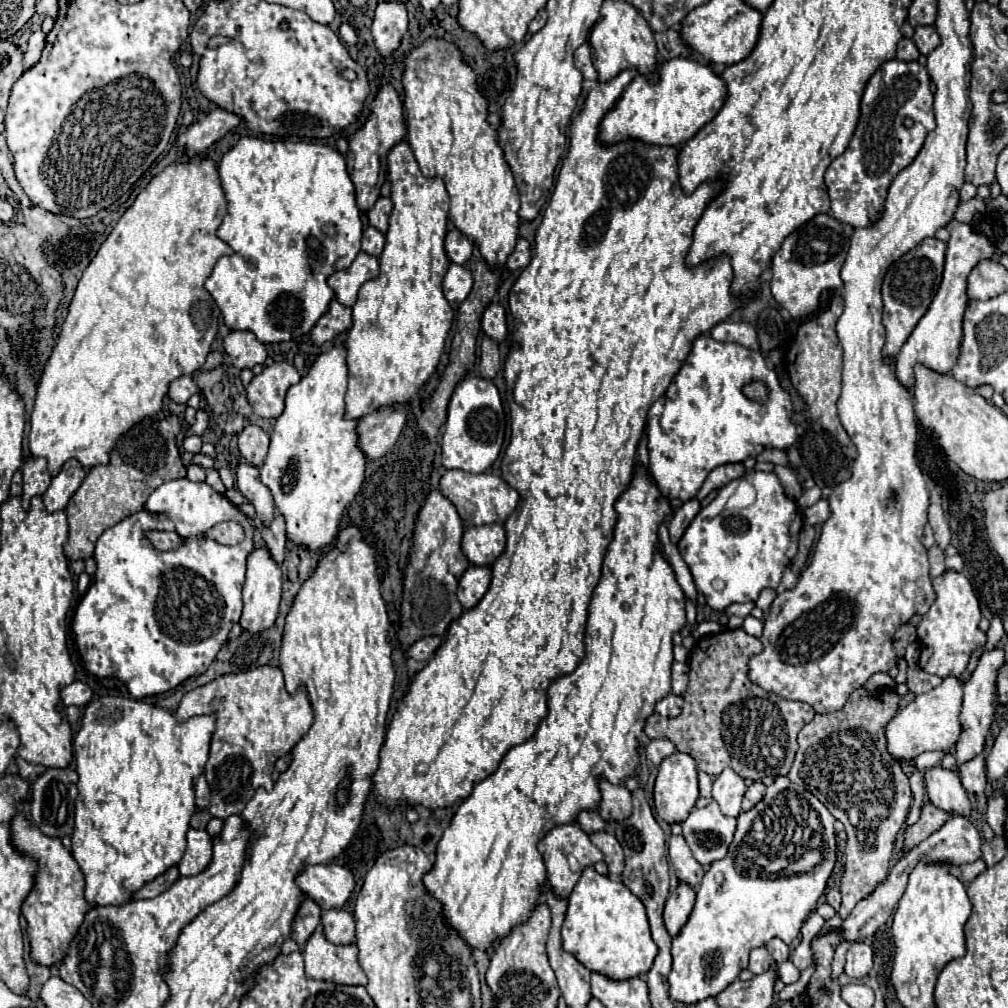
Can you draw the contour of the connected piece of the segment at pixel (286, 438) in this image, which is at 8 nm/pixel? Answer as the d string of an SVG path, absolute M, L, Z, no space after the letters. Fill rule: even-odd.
M332 346L332 350L318 354L308 374L288 388L284 412L274 424L270 450L260 468L262 482L270 488L274 504L286 518L288 538L310 550L334 542L342 514L364 482L366 456L358 446L358 420L344 418L346 384L346 348ZM290 464L296 466L296 482L286 488L282 476Z

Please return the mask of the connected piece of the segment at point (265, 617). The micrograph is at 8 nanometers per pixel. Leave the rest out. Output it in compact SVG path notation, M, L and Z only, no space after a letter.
M266 546L254 548L248 558L246 558L246 582L244 582L244 612L240 618L240 624L244 630L250 632L262 632L270 628L276 620L278 614L278 604L280 604L280 564L272 558L270 550Z

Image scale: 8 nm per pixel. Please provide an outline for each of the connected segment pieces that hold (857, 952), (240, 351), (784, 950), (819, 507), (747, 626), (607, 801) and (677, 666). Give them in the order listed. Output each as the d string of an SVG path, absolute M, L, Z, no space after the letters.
M854 942L846 954L846 974L864 978L872 968L872 948L864 942Z
M232 330L224 336L224 350L232 364L242 368L254 368L268 356L266 346L250 330Z
M780 938L770 940L770 942L766 944L766 948L768 948L770 956L776 960L776 964L782 964L784 960L788 960L788 958L790 958L790 948L788 948Z
M818 500L814 506L804 510L804 520L808 524L824 524L830 518L830 506L828 500Z
M748 616L746 620L744 620L744 630L748 632L748 634L752 634L752 636L760 636L762 634L762 626L764 626L764 622L762 620L756 620L754 616Z
M602 780L600 790L602 790L602 800L598 812L606 822L622 822L632 814L632 798L624 786L616 786L610 784L608 780Z
M682 662L672 664L672 694L684 694L688 686L688 666Z

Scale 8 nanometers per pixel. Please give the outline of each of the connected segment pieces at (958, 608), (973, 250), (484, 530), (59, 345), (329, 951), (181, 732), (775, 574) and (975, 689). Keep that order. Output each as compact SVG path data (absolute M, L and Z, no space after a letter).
M946 570L942 576L932 580L936 590L936 602L918 622L918 638L922 642L920 668L928 674L936 674L940 678L946 676L962 676L968 668L970 656L974 648L986 644L986 632L978 628L980 622L980 606L974 590L964 574L954 570Z
M952 220L950 226L950 240L948 240L948 250L946 250L946 266L944 266L944 278L942 284L934 296L934 302L930 304L928 312L922 316L906 344L896 356L896 378L902 386L914 388L914 366L922 364L938 374L952 374L952 368L960 356L960 344L962 344L962 316L966 310L966 278L970 270L984 258L992 258L994 246L984 234L978 234L974 226L962 224Z
M486 524L474 526L464 532L462 550L470 564L476 566L490 566L504 550L506 534L502 524Z
M200 160L198 164L176 162L176 164L166 166L158 176L154 176L150 180L150 184L136 196L134 204L122 214L118 224L112 228L110 236L102 242L100 250L96 252L96 256L92 258L92 262L88 264L88 268L84 270L84 274L78 282L76 294L74 294L70 308L68 308L68 316L66 316L64 324L60 326L60 334L56 338L52 356L48 358L48 362L44 366L44 372L42 372L42 378L38 384L34 412L30 418L30 424L32 424L30 452L32 452L32 456L44 456L48 460L50 474L58 474L62 464L70 458L76 458L84 468L92 468L96 464L106 462L106 458L110 458L110 450L114 448L114 442L120 438L120 434L124 434L130 426L134 426L134 422L140 422L142 418L156 414L162 408L162 400L166 396L168 384L174 378L196 372L204 364L204 360L210 352L210 344L218 332L218 320L220 320L220 310L218 310L214 298L210 296L210 292L204 288L204 282L212 274L212 268L218 262L218 258L234 254L234 250L226 242L222 242L216 234L216 230L220 228L220 224L226 216L226 204L228 202L226 202L226 196L222 190L218 168L212 160Z
M316 930L302 948L306 976L312 980L328 980L334 984L366 986L368 978L358 964L358 948L354 944L332 944Z
M116 696L92 700L84 708L82 726L74 738L78 798L72 856L84 874L88 902L96 902L98 906L126 904L138 886L144 886L150 878L180 862L186 850L186 830L196 812L194 784L208 760L214 720L216 716L208 714L178 722L174 712L166 708Z
M752 472L750 482L756 488L752 506L740 510L724 508L716 516L710 516L708 508L702 508L678 542L696 590L704 594L708 606L720 612L734 602L756 602L764 588L776 590L788 562L798 552L802 514L796 502L784 494L774 472Z
M992 648L986 650L980 660L976 670L970 674L970 678L964 684L964 702L962 702L962 714L960 714L960 722L962 722L962 734L960 734L960 742L956 744L956 760L958 766L962 762L968 762L970 758L974 758L976 754L982 752L984 748L984 738L994 722L994 700L996 700L996 676L1000 666L1004 664L1004 650L1002 648Z

